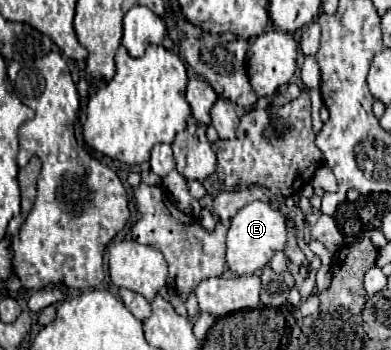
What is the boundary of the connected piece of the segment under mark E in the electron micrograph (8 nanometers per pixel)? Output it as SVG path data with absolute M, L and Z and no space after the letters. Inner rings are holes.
M252 201L244 209L240 209L232 219L226 235L226 261L230 265L230 271L234 275L252 275L260 271L266 263L270 263L276 251L286 249L286 231L292 223L294 221L280 209L274 209L264 201Z

